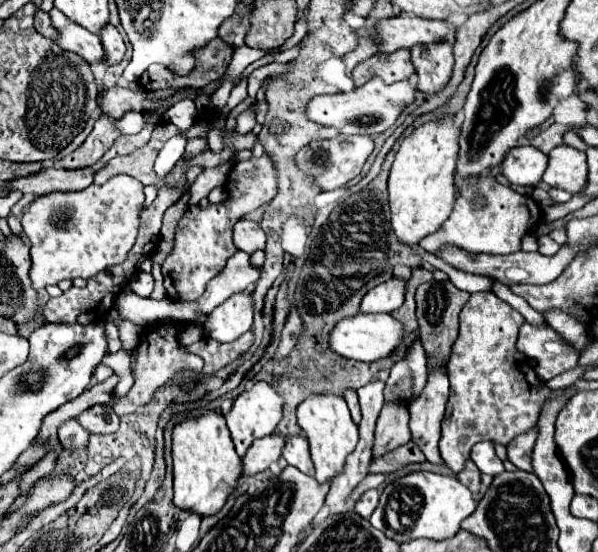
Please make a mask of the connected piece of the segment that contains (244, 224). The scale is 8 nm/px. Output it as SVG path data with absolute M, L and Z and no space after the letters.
M239 219L233 229L233 239L239 251L245 251L247 255L253 255L257 249L265 249L265 231L257 221L251 219Z

